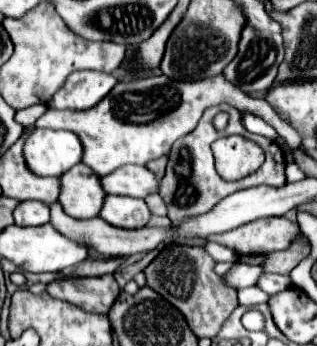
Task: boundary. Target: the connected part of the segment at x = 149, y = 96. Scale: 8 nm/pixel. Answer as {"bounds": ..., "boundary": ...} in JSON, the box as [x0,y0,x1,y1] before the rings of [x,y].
{"bounds":[36,75,300,177],"boundary":[[[166,75],[158,77],[146,77],[138,81],[120,81],[114,85],[112,93],[100,101],[100,105],[88,109],[88,111],[58,111],[48,109],[38,121],[36,127],[44,129],[66,129],[80,137],[84,143],[84,163],[92,167],[94,173],[100,177],[116,171],[122,165],[136,163],[146,165],[152,159],[158,159],[166,155],[174,141],[188,135],[196,129],[202,113],[206,107],[228,103],[242,113],[252,113],[262,117],[266,123],[270,123],[282,139],[292,149],[300,149],[300,135],[274,111],[266,105],[264,99],[254,99],[240,89],[236,89],[232,83],[224,79],[224,75],[206,79],[206,81],[174,81]]]}

